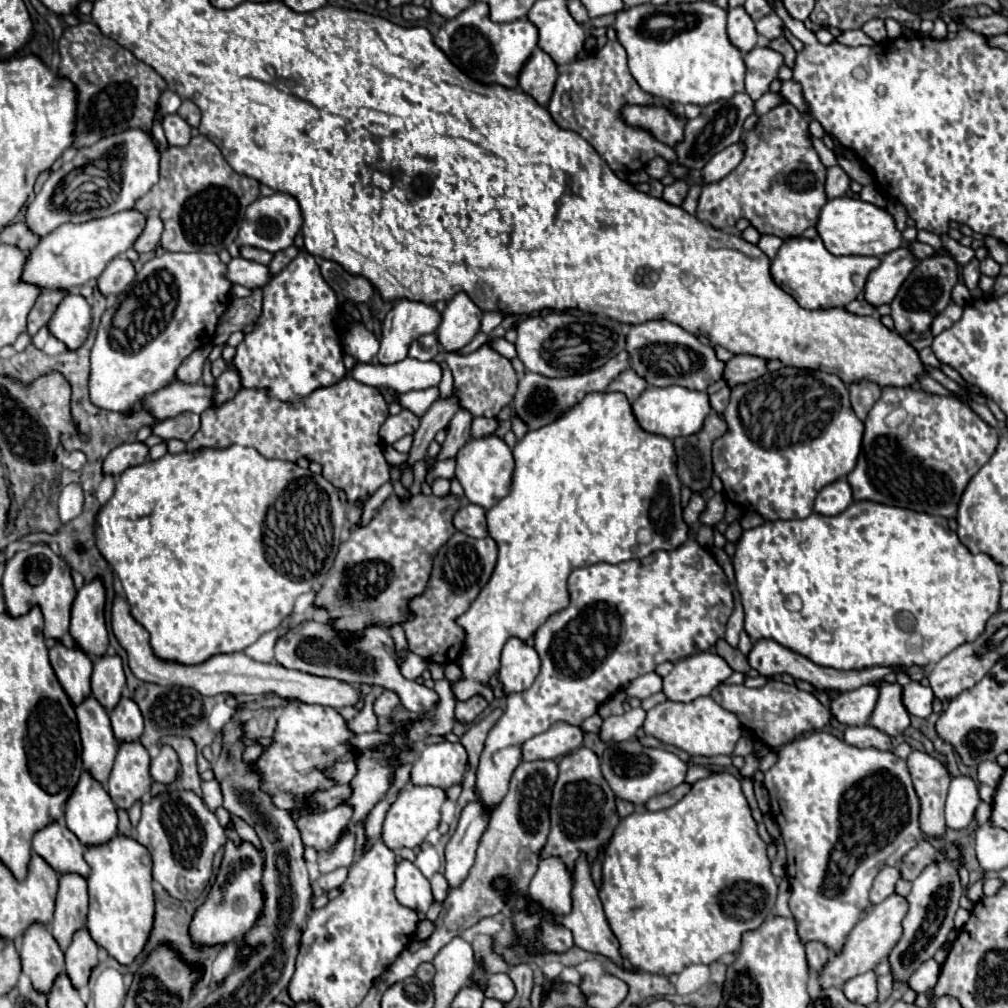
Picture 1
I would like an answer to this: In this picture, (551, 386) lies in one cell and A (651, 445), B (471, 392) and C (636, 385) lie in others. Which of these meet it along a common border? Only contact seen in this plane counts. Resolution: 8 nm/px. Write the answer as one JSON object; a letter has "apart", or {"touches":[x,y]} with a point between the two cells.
{"A":{"touches":[567,408]},"B":{"touches":[515,392]},"C":{"touches":[616,377]}}

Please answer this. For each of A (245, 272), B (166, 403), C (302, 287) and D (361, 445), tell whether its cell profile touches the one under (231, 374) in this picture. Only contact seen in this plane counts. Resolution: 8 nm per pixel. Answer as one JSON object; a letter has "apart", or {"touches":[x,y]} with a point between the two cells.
{"A":"apart","B":{"touches":[214,394]},"C":{"touches":[238,372]},"D":{"touches":[227,400]}}

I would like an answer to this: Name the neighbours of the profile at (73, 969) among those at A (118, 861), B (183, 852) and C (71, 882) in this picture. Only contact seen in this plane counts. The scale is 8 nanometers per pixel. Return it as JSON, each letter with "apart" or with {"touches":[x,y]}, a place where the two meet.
{"A":{"touches":[92,938]},"B":"apart","C":{"touches":[72,935]}}

